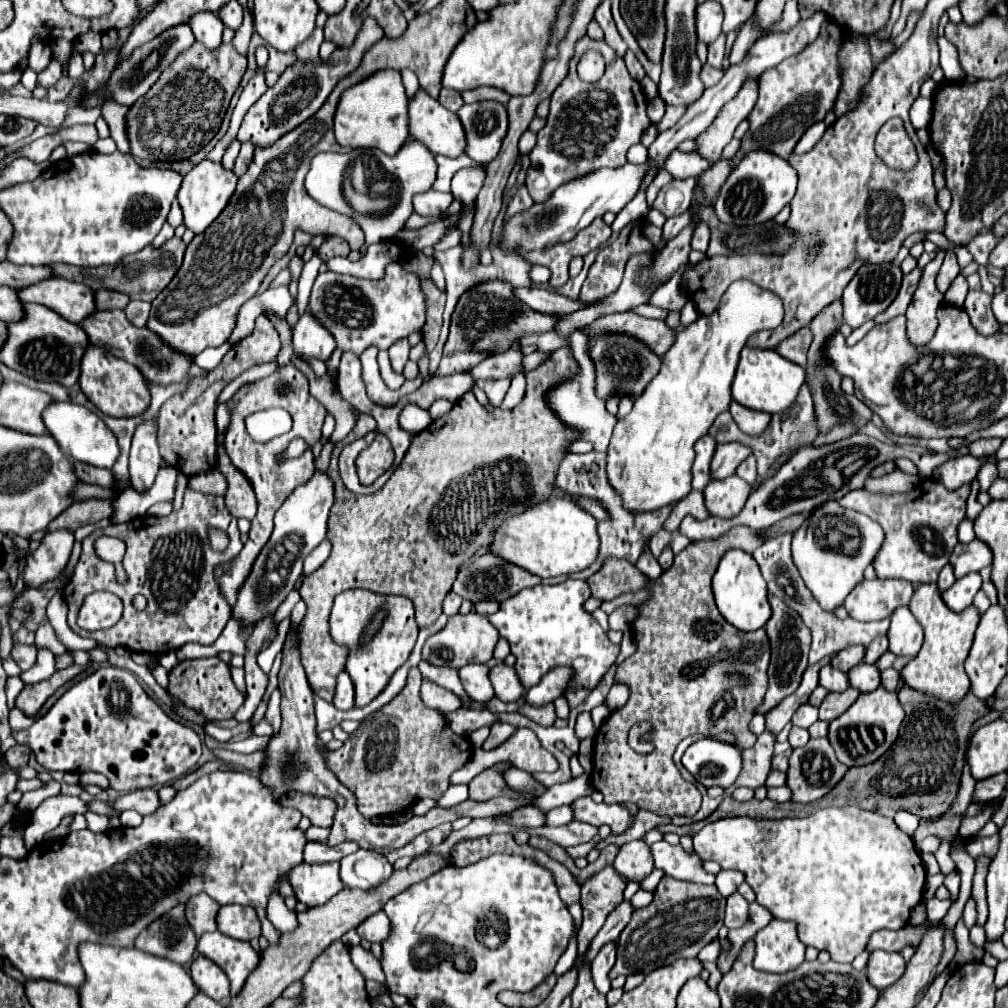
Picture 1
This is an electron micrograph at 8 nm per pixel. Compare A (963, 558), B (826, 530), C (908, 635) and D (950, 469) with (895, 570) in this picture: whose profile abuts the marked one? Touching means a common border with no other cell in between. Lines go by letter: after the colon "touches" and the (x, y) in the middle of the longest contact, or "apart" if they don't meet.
A: touches (952, 552)
B: touches (869, 518)
C: apart
D: touches (949, 488)

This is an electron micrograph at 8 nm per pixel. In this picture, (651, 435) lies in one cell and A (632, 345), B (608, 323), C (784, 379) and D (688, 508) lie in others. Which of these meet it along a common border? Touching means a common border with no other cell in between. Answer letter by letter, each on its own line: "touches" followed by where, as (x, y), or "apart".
A: touches (652, 378)
B: touches (671, 345)
C: touches (735, 372)
D: touches (682, 499)

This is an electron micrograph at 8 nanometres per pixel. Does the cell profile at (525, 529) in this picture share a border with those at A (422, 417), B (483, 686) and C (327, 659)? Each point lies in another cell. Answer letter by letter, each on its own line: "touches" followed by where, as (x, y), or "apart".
A: apart
B: apart
C: touches (516, 514)

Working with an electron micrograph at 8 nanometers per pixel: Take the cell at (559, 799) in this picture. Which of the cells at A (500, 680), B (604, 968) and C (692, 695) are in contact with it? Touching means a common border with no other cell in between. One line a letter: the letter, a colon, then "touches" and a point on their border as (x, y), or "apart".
A: apart
B: apart
C: touches (591, 783)

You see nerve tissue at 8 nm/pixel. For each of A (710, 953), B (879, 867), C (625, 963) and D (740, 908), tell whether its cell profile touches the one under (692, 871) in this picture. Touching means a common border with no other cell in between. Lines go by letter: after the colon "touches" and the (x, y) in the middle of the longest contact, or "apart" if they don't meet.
A: apart
B: touches (699, 855)
C: touches (688, 881)
D: apart

